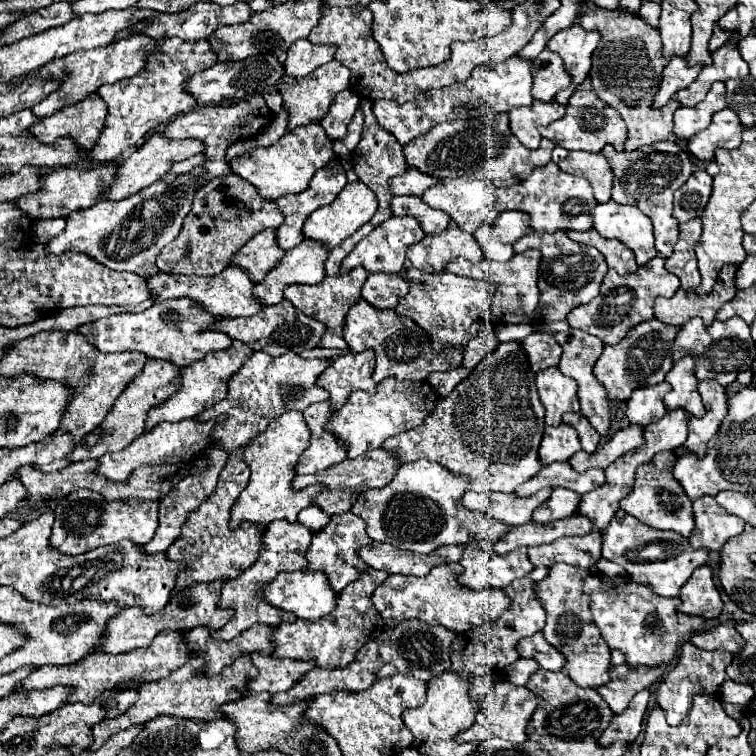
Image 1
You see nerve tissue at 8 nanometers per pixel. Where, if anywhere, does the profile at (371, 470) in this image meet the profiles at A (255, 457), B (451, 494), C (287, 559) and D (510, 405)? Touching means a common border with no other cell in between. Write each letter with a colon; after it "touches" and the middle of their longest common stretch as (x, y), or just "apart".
A: touches (308, 485)
B: touches (376, 488)
C: apart
D: touches (393, 452)

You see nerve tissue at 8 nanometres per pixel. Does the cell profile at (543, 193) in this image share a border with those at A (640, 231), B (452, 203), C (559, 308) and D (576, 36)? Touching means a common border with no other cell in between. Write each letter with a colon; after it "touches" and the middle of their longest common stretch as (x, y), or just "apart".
A: touches (591, 215)
B: touches (494, 201)
C: touches (549, 231)
D: apart

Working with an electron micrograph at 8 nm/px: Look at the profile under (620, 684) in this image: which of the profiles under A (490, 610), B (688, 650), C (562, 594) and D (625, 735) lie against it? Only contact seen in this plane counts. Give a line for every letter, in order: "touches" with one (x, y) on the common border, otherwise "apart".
A: apart
B: touches (661, 678)
C: touches (609, 680)
D: touches (631, 699)

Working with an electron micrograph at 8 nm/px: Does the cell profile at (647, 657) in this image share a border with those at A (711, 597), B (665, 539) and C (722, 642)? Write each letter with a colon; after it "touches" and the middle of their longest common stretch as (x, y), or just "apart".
A: touches (687, 612)
B: touches (649, 588)
C: touches (696, 633)

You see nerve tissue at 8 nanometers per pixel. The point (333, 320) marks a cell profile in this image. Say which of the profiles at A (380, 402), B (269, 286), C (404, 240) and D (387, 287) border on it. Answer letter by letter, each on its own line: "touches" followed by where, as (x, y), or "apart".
A: apart
B: touches (301, 283)
C: touches (356, 267)
D: touches (363, 285)

